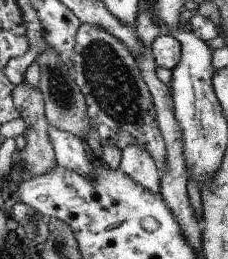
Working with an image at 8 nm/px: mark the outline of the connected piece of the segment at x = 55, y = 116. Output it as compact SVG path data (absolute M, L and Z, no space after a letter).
M44 39L46 48L41 54L36 56L34 62L40 66L40 83L39 91L45 104L45 115L49 126L56 127L66 133L72 133L74 137L85 140L94 129L94 125L90 122L90 117L86 113L86 99L82 96L82 91L76 85L76 81L72 75L72 66L62 61L60 55L54 51L54 47L48 45L48 41Z

